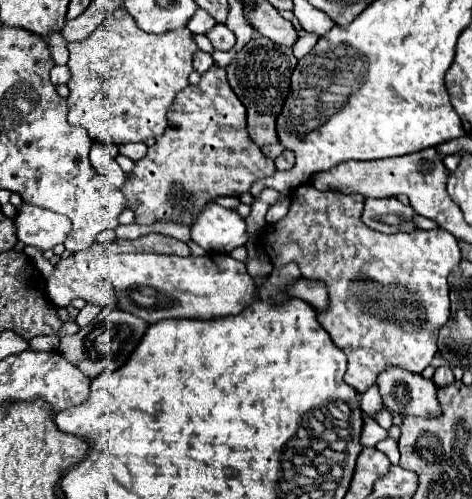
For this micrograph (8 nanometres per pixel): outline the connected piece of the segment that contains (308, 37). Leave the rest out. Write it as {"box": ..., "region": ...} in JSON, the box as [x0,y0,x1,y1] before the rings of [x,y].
{"box":[293,34,319,60],"region":[[[303,34],[299,40],[297,40],[297,46],[293,48],[293,54],[295,54],[295,58],[297,60],[301,60],[315,44],[317,44],[317,40],[319,40],[319,36],[317,34]]]}

